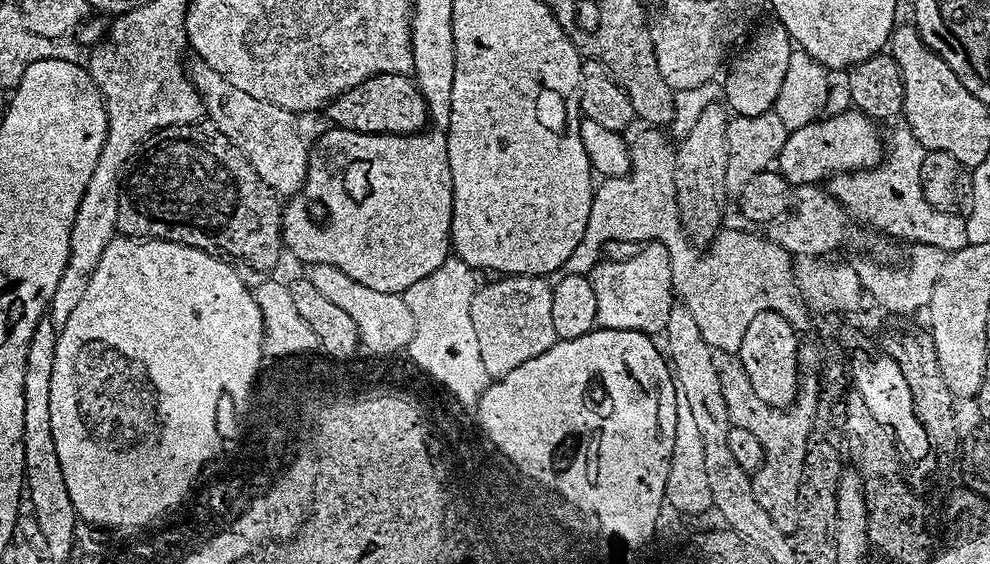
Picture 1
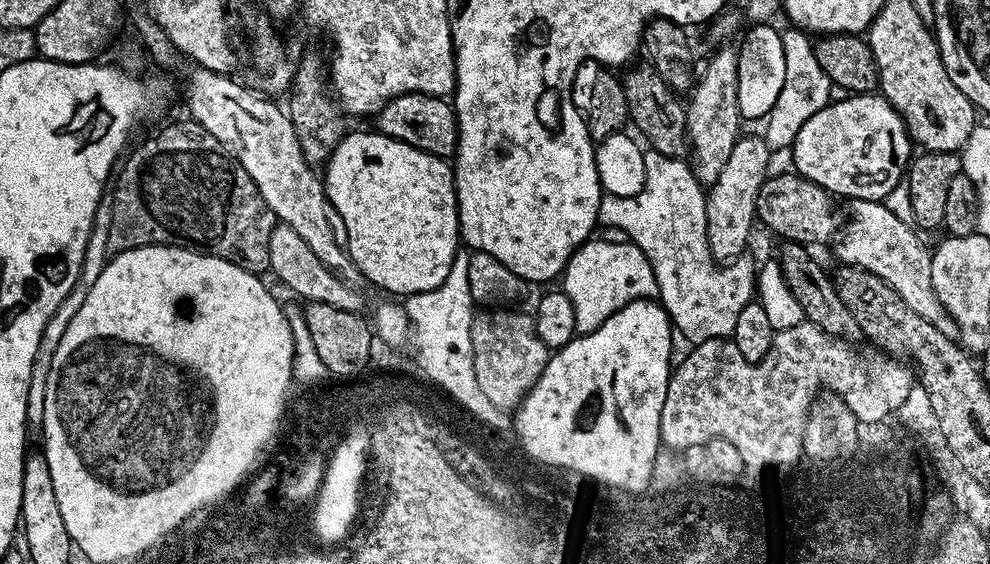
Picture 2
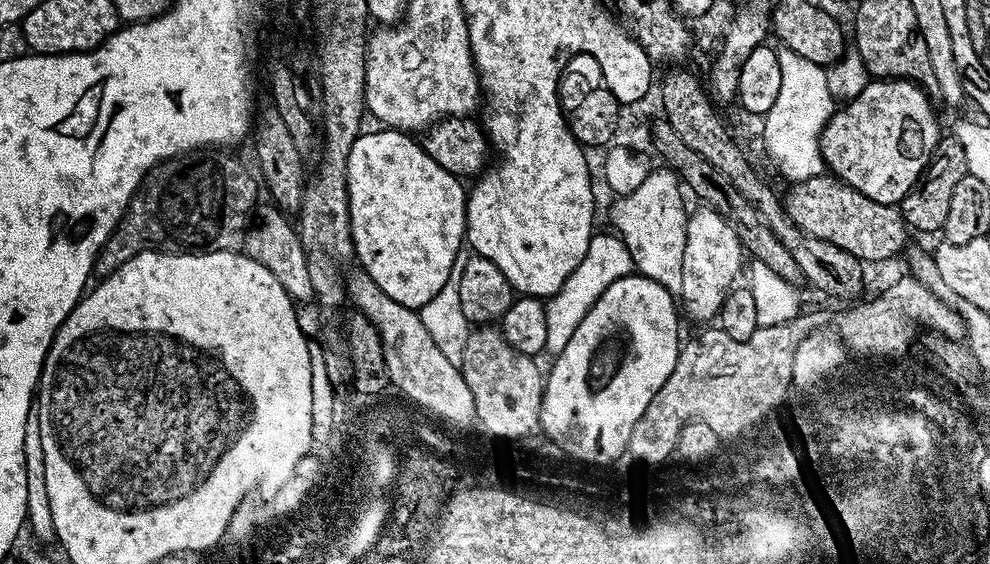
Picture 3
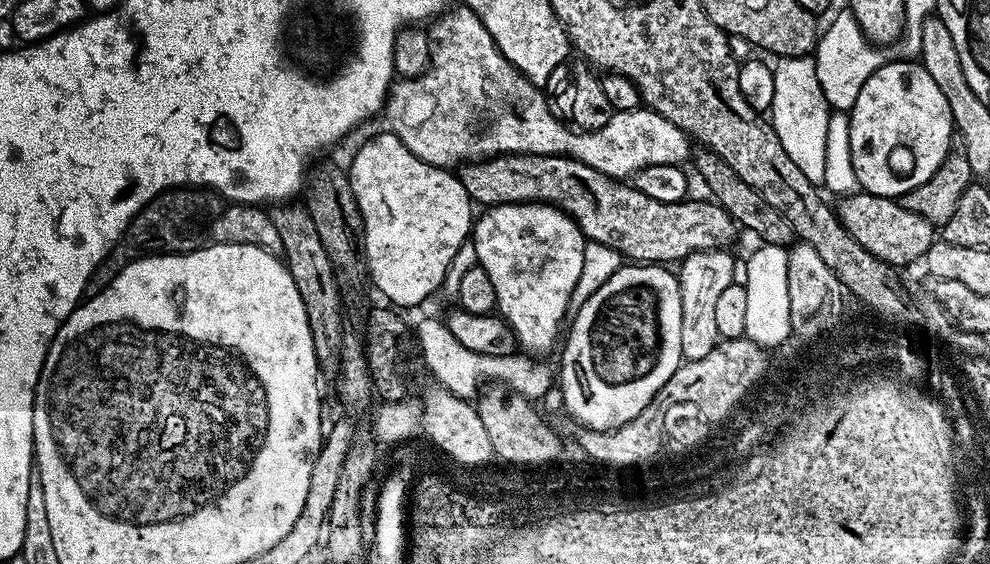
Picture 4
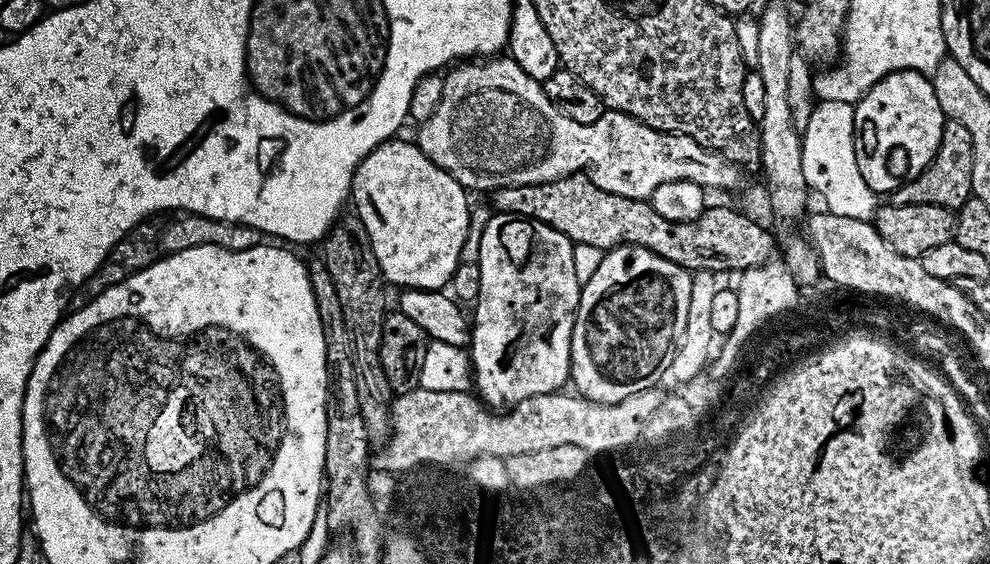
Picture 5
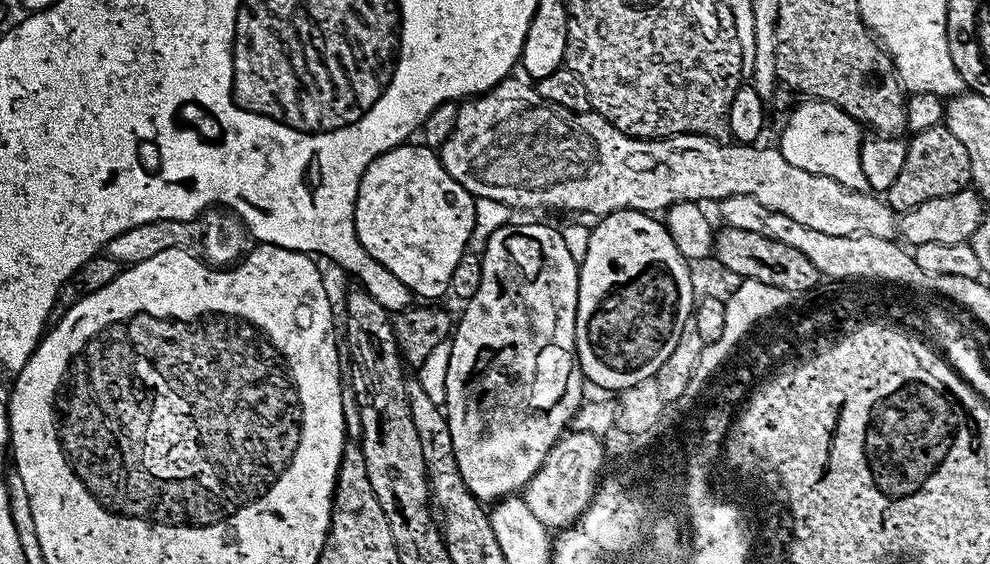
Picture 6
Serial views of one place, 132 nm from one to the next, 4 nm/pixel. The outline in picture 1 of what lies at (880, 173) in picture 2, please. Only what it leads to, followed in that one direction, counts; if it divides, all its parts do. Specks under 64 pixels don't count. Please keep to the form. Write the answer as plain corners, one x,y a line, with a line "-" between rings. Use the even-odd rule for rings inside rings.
857,110
840,112
829,120
817,118
800,129
789,131
780,151
778,170
788,179
789,185
820,184
839,172
856,172
860,168
875,168
886,147
877,121

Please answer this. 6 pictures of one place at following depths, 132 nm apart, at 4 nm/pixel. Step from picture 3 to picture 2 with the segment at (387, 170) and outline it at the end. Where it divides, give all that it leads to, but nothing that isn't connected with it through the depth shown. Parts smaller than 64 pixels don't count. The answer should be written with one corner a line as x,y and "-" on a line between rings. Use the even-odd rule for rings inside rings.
369,130
369,132
349,131
331,149
331,155
326,161
324,170
325,172
322,172
322,179
324,182
324,190
328,197
328,203
334,209
335,215
342,225
342,232
346,237
348,253
351,254
352,260
358,266
360,275
365,281
368,279
370,283
377,284
378,287
385,288
388,292
397,292
400,295
397,297
400,298
407,298
419,292
425,292
426,290
434,290
438,286
442,286
442,282
446,282
446,274
450,274
450,266
454,262
458,245
462,240
460,234
460,214
456,210
454,168
447,159
431,156
428,152
418,150
414,146
410,146
401,140
384,136
375,130

